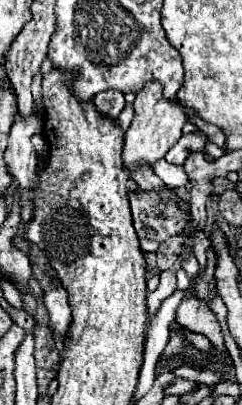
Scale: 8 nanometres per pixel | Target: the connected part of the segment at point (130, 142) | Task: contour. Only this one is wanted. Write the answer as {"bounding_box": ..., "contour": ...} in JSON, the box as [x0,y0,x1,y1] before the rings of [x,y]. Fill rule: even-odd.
{"bounding_box":[123,83,187,171],"contour":[[[145,83],[145,87],[135,97],[135,119],[125,133],[125,147],[123,147],[123,163],[129,171],[135,169],[137,161],[147,161],[153,165],[157,159],[165,157],[165,151],[177,143],[181,137],[181,129],[187,121],[185,107],[179,99],[165,99],[161,83]]]}

